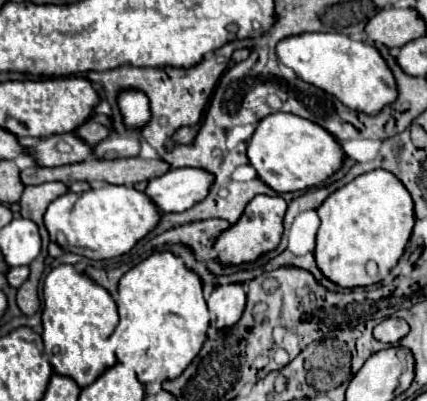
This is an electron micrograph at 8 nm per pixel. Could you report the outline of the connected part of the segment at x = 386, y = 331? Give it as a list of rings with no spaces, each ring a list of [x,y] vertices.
[[[386,318],[384,322],[380,322],[374,328],[374,338],[386,344],[398,344],[398,340],[402,340],[408,334],[408,324],[400,318]]]

